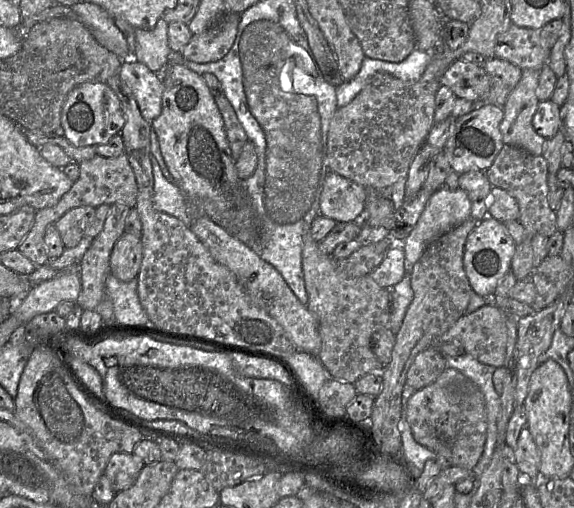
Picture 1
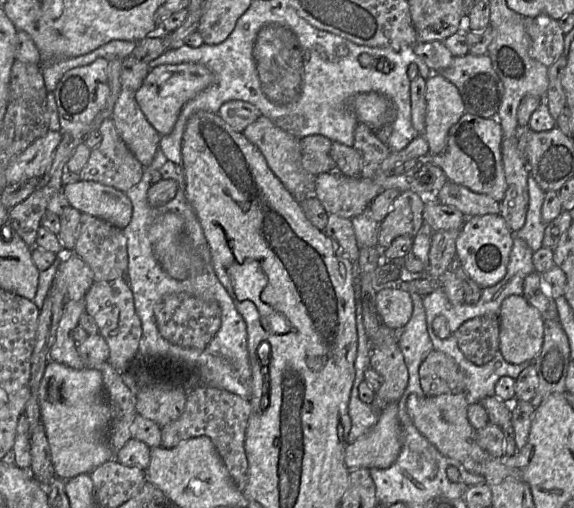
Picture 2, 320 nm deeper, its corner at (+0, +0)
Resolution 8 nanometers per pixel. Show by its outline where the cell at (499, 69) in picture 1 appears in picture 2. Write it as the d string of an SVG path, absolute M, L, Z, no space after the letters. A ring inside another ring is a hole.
M469 53L464 56L455 56L451 65L439 74L457 87L464 103L465 113L482 118L497 117L503 95L503 84L495 72L487 53L484 55Z

